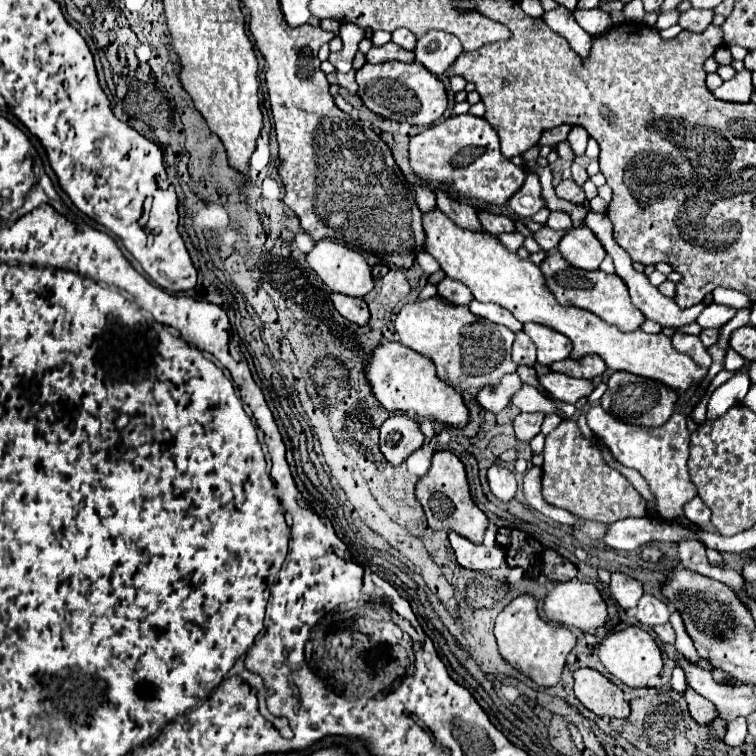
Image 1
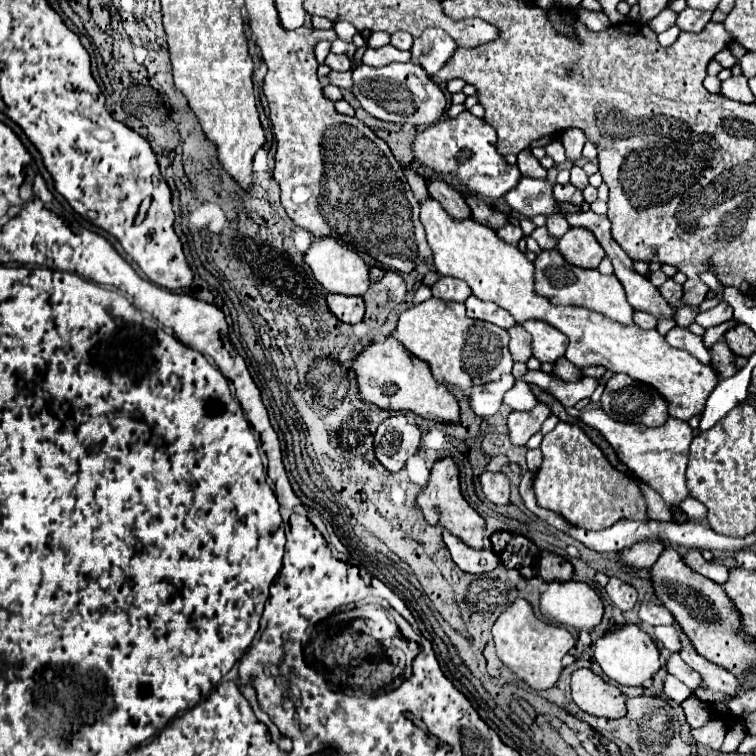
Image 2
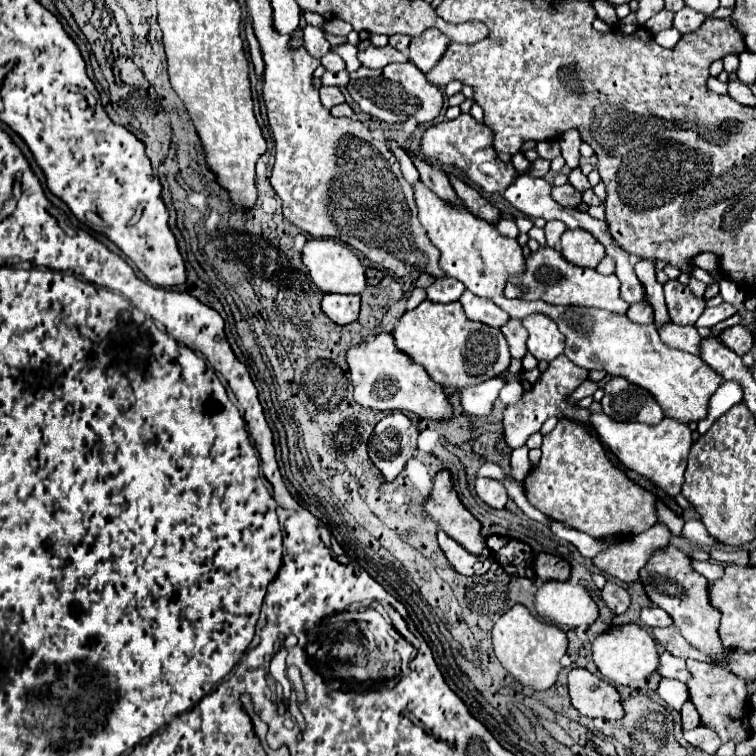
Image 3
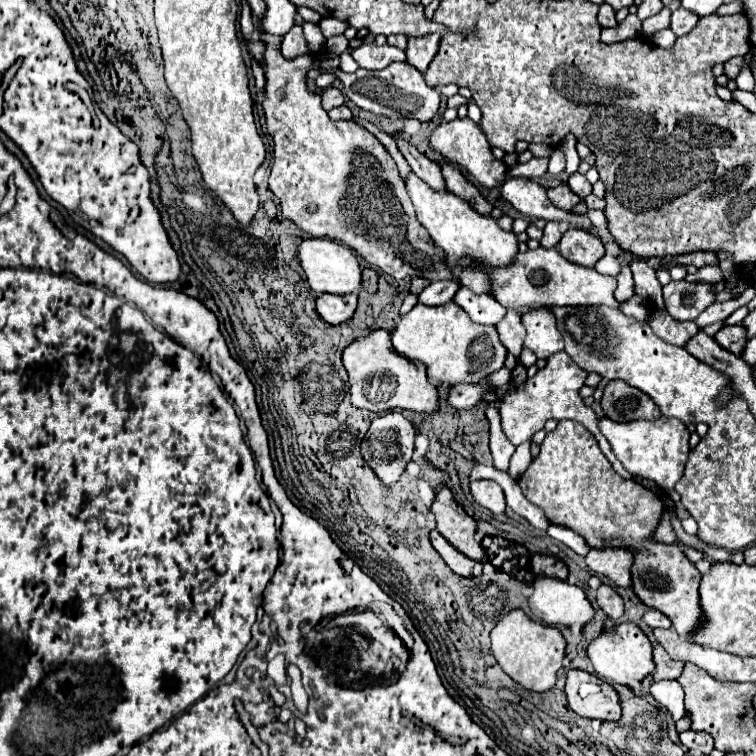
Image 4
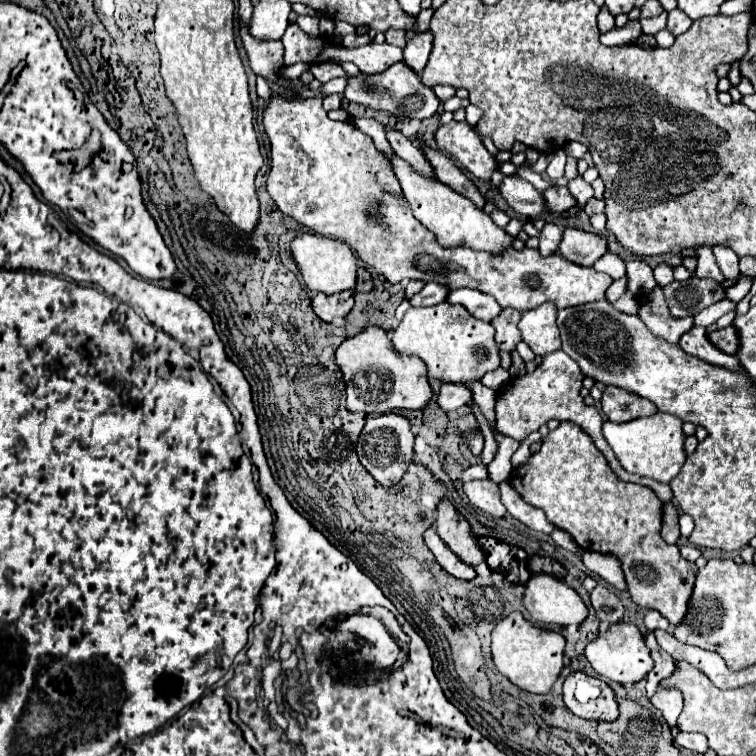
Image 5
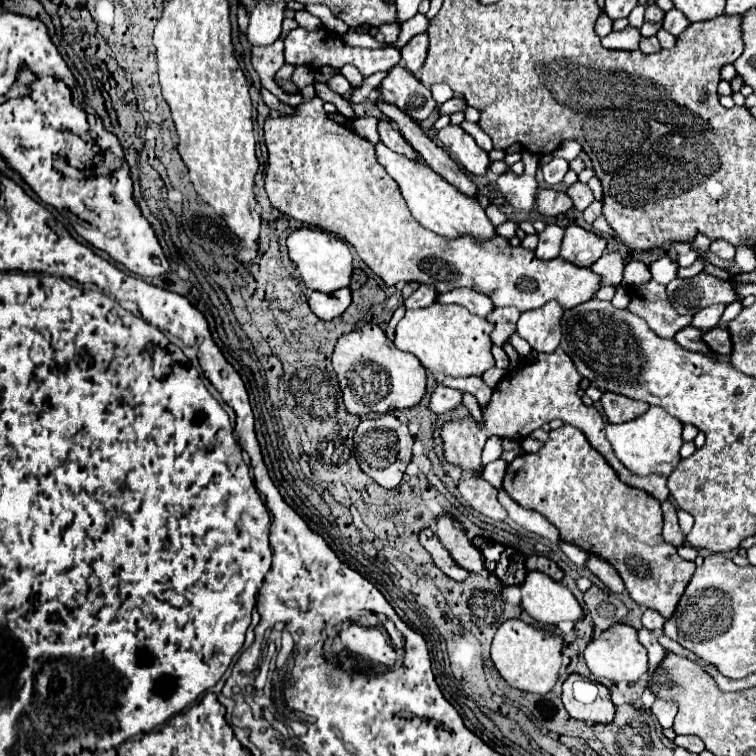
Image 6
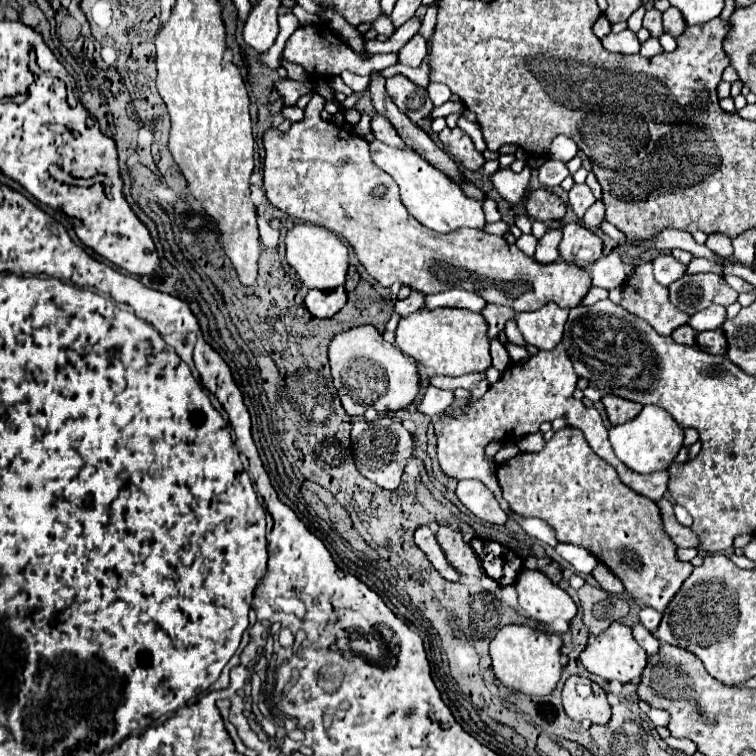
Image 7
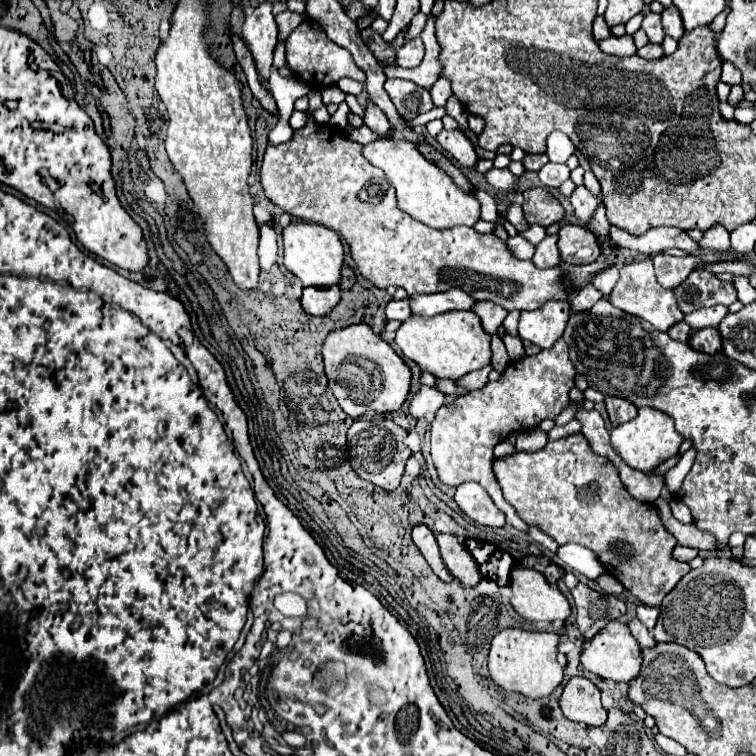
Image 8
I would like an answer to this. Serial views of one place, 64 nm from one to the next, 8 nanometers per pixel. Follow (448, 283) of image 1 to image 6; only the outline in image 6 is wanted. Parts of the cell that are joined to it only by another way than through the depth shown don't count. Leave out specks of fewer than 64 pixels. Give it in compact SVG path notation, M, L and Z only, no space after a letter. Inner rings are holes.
M420 286L410 298L404 300L404 308L410 310L410 308L426 308L430 306L432 302L436 300L436 290L430 286Z

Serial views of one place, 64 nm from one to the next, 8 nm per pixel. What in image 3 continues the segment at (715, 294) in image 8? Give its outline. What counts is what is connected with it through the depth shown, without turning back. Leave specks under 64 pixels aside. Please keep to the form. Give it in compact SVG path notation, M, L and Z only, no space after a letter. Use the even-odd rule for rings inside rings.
M678 280L666 282L664 294L666 294L666 306L668 306L670 320L676 324L694 324L706 308L706 298L692 296L690 288L680 284Z

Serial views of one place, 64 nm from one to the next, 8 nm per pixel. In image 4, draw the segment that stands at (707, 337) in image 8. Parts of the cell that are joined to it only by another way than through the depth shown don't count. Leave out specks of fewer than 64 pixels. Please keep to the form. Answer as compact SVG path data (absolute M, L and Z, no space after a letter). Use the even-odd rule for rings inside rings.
M738 324L738 326L724 326L716 336L714 340L728 352L740 356L746 348L746 330Z

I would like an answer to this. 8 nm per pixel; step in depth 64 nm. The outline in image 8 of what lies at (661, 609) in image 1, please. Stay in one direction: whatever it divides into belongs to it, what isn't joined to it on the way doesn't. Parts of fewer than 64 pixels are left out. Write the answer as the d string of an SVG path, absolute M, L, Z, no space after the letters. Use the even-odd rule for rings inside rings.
M640 604L640 606L636 608L636 616L638 616L638 620L640 620L648 630L652 630L652 628L656 626L658 608L654 608L654 606L646 606L646 604Z

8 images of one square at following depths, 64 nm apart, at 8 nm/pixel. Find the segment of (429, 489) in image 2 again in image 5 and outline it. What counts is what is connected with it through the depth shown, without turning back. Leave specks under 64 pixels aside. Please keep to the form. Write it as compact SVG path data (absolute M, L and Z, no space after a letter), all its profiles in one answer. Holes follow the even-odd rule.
M442 500L438 506L438 518L436 518L436 532L444 540L444 544L468 566L476 568L480 562L484 562L484 552L476 544L476 538L470 532L470 524L462 514L454 510L450 500Z

